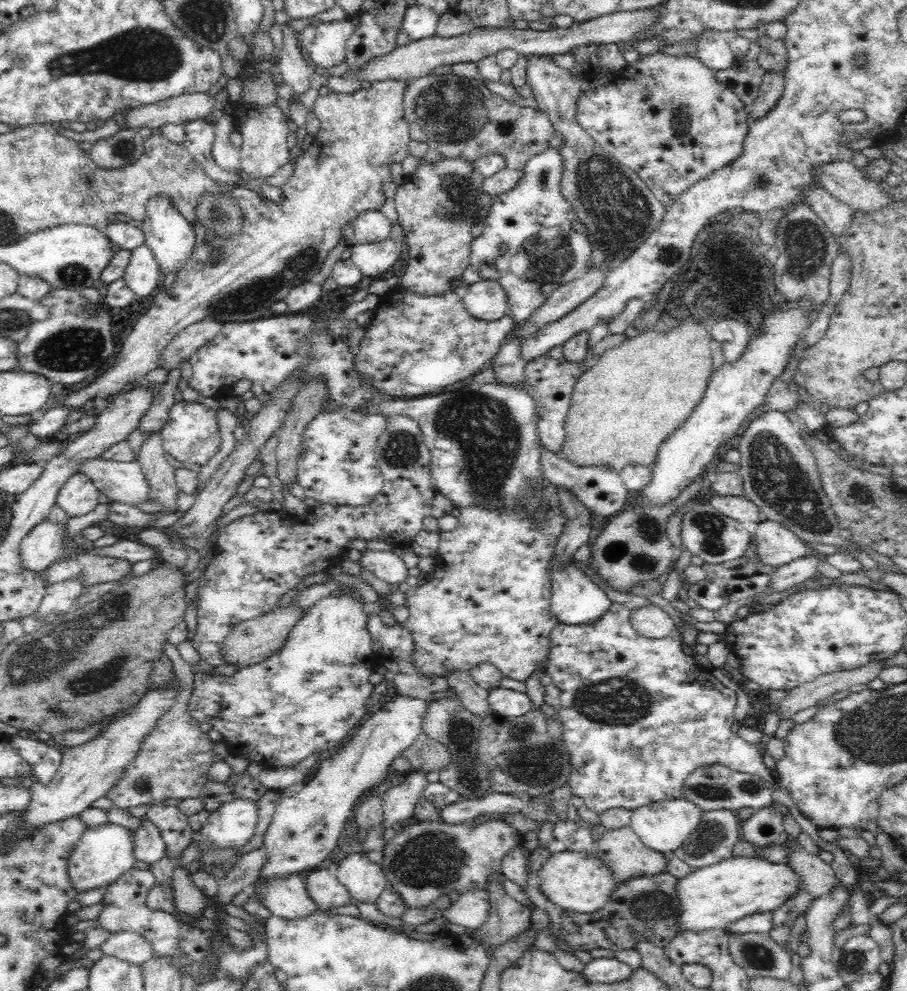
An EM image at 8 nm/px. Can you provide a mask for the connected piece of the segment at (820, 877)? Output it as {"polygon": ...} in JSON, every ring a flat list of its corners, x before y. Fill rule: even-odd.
{"polygon":[[794,837,786,838,782,847,788,851,786,865,799,876,802,887,813,898,830,893,833,887,839,882,834,875,830,864,811,854,798,843,793,844]]}

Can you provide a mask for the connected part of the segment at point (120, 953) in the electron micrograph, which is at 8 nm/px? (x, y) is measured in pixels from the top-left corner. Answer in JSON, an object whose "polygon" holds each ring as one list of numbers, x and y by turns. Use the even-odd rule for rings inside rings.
{"polygon":[[130,931,112,933,104,943,99,946,106,956,118,958,119,961,131,965,140,965,152,957,152,945,144,936]]}

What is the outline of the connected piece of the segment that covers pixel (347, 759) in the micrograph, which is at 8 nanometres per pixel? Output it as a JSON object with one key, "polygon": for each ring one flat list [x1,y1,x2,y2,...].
{"polygon":[[399,695,384,706,385,709,374,712,368,720,358,726,350,741,340,747,332,758,317,765,313,775,297,790,297,794,276,801,276,812,265,832,263,842,263,847,268,853,267,861,257,880,278,879,288,874,316,869,317,865,326,860,328,854,336,848,344,824,351,820,355,801,370,792,375,784,380,784,386,778,392,761,416,741,416,737,421,733,422,719,426,714,426,701]]}

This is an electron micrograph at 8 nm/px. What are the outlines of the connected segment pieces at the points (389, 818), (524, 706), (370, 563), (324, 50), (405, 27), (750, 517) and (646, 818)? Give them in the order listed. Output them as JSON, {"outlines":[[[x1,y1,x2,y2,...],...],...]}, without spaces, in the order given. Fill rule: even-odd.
{"outlines":[[[416,771,406,777,403,784,386,790,383,795,384,819,379,825,379,830,392,828,399,822,408,822,413,817,416,802,423,796,428,780,425,774]],[[503,687,489,689,486,701,492,713,500,716,517,717,532,710,532,701,526,693]],[[366,549,358,559,360,567,390,584,395,584,395,587,404,582,406,575,411,572,402,562,402,558,392,551]],[[348,18,308,25,299,33,300,42,316,65,330,69,346,58,346,41,354,32,354,26]],[[416,3,406,8,401,22,401,31,408,34,410,41,420,40,421,38,428,38,435,34,438,18,439,15,434,13,432,9,427,8,422,4]],[[713,495,708,503,718,510,718,514,733,518,748,527,752,527,760,521,758,507,748,501,746,496]],[[678,798,668,801,656,801,640,806,631,812,629,828,650,850,662,854,672,853,700,826,704,811,694,802]]]}

